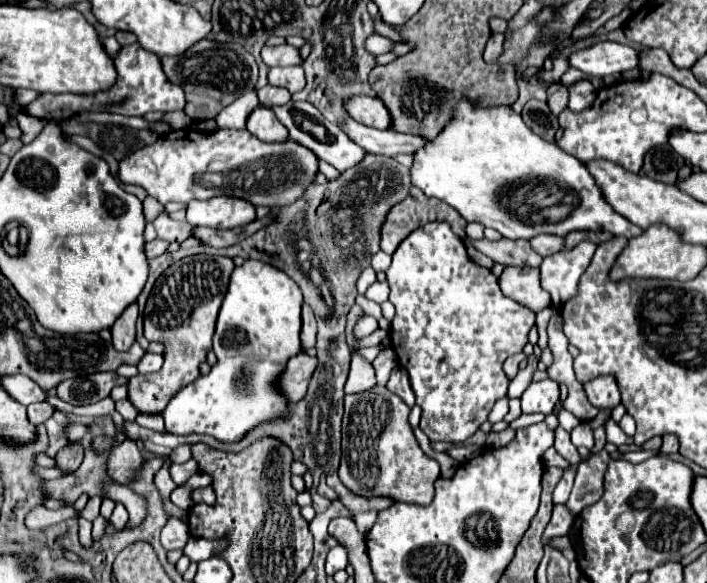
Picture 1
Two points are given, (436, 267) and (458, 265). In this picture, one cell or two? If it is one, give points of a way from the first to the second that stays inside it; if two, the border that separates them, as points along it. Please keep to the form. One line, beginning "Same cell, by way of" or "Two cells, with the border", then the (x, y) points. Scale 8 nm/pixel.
Same cell, by way of (441, 263)

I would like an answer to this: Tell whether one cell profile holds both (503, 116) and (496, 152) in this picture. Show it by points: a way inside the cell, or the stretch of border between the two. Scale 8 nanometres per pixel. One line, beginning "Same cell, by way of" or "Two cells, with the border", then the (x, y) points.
Same cell, by way of (501, 149)

